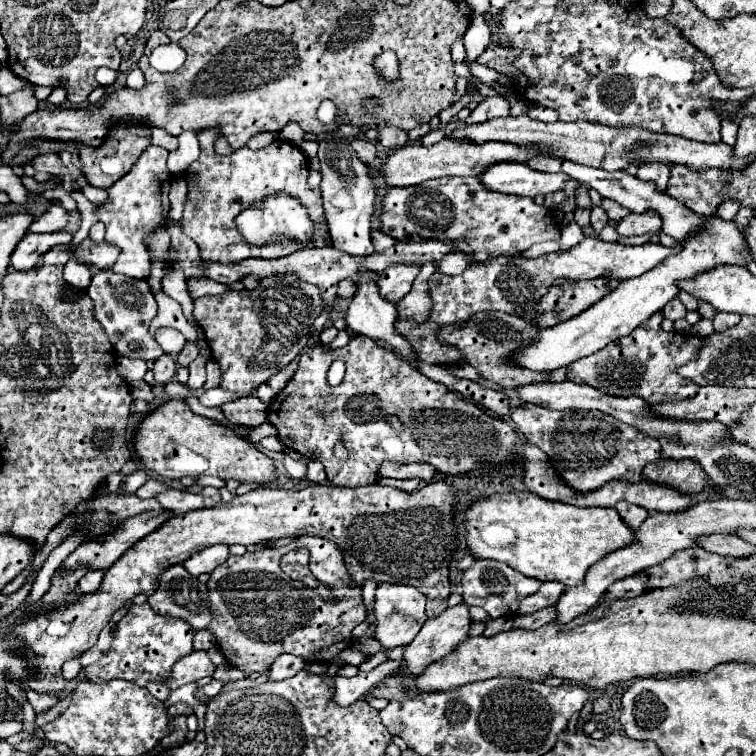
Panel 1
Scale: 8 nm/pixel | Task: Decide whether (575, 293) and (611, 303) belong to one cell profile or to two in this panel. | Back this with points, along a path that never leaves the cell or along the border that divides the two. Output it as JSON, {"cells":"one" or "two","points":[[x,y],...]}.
{"cells":"two","points":[[539,329],[551,328],[560,324],[560,322],[575,318],[584,310],[588,310],[590,306],[599,302],[609,291]]}

